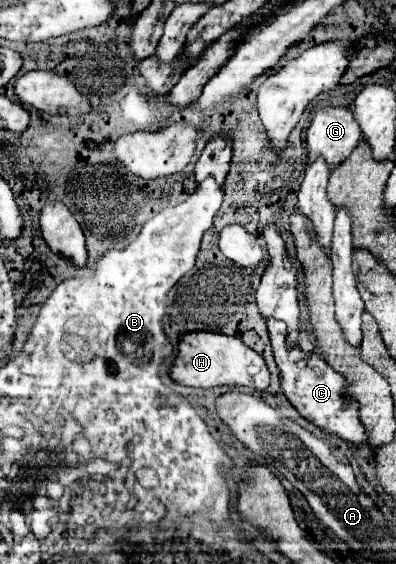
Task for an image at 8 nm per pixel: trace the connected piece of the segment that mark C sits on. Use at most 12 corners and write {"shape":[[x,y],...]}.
{"shape":[[267,319],[281,389],[307,421],[365,445],[347,379]]}

